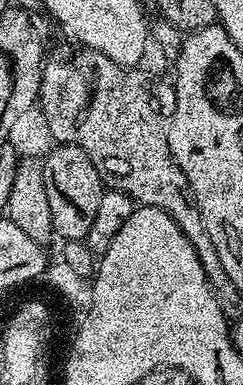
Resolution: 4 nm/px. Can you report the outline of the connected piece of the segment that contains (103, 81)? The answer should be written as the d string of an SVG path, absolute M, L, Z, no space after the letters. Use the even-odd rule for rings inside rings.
M77 49L74 55L61 55L58 59L50 58L41 75L41 93L39 104L45 114L47 125L54 140L61 145L76 145L91 157L93 169L97 171L112 190L127 193L140 206L162 207L168 215L187 231L201 231L205 224L201 211L193 202L189 182L179 169L175 157L169 148L169 129L167 124L172 120L173 110L177 104L177 92L172 86L160 83L157 79L148 79L145 75L136 75L133 69L115 65L103 53L88 49ZM81 79L93 79L93 96L89 104L81 111Z

